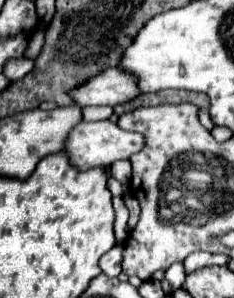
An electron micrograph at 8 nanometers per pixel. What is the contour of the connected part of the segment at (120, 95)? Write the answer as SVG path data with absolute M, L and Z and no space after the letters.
M110 67L78 87L74 91L74 101L84 107L84 105L118 105L132 101L140 95L138 91L138 81L128 73L122 71L122 67Z

